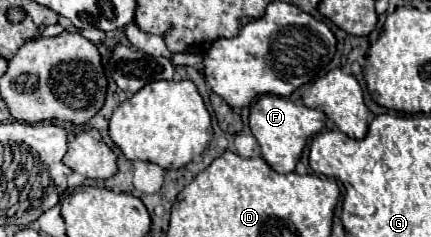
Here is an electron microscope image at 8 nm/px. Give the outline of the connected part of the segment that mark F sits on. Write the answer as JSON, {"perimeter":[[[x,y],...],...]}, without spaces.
{"perimeter":[[[263,95],[250,108],[249,127],[255,139],[261,145],[263,159],[277,171],[277,173],[291,173],[295,171],[295,163],[299,161],[307,141],[317,135],[325,127],[325,113],[317,109],[309,109],[305,105],[295,105],[287,97],[277,95]]]}

